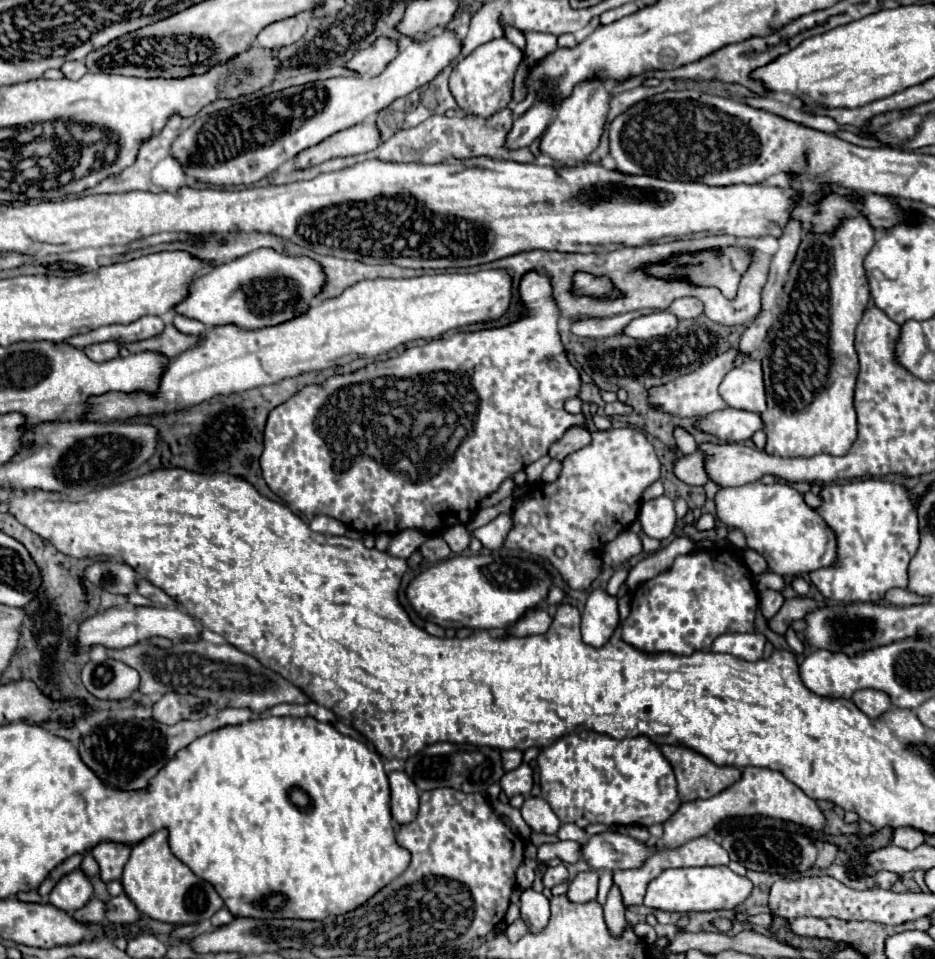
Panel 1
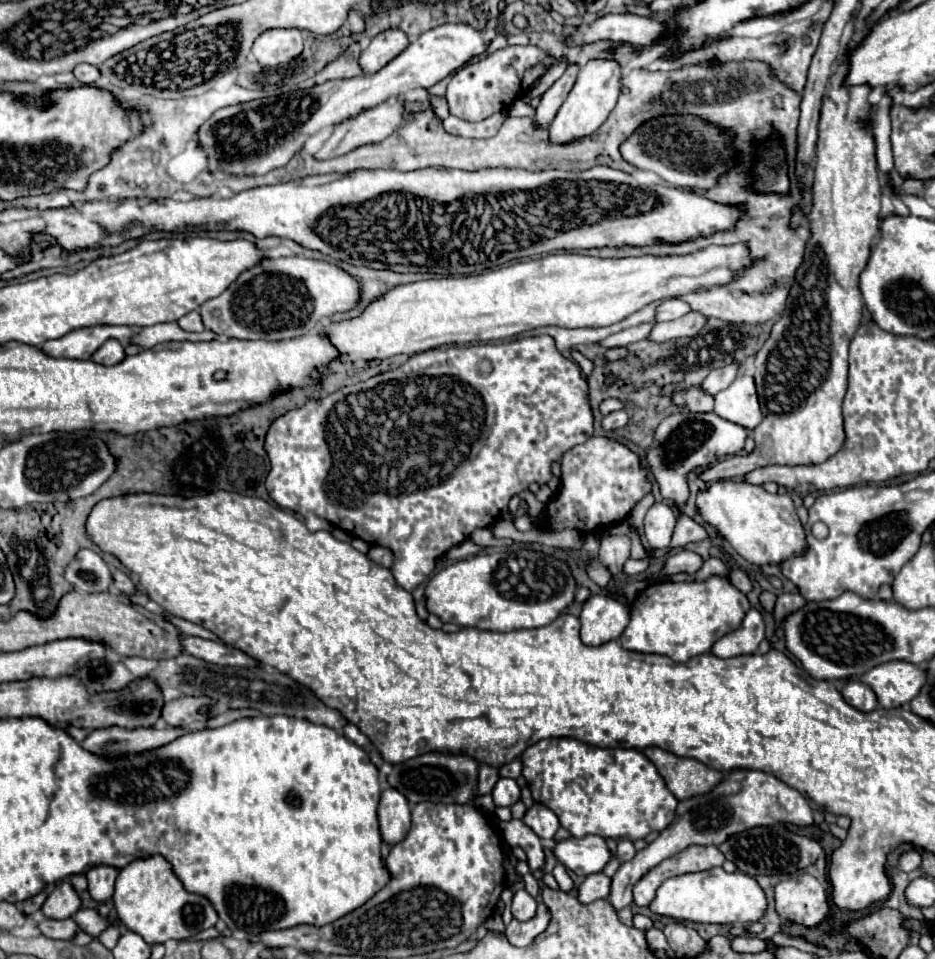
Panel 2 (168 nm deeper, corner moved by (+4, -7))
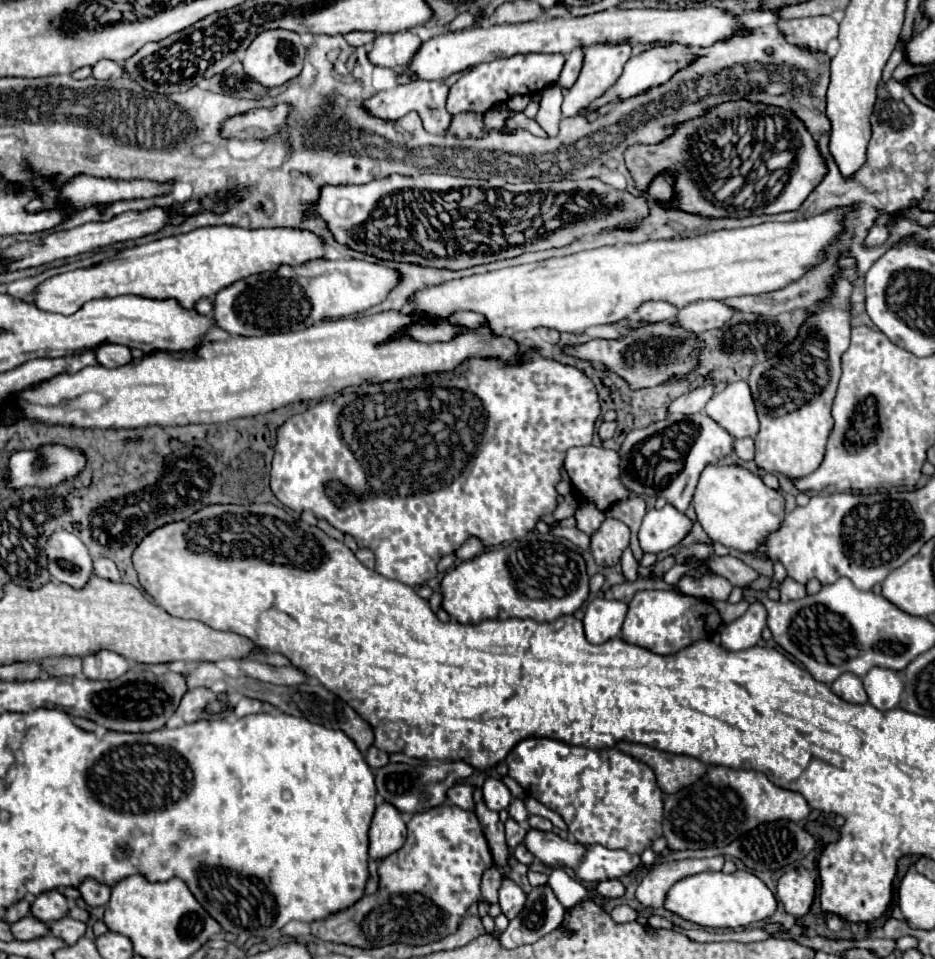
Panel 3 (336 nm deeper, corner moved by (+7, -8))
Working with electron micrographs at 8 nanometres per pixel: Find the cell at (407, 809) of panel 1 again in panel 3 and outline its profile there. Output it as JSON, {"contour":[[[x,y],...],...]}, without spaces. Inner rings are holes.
{"contour":[[[381,802],[375,810],[371,828],[369,828],[369,856],[381,860],[405,844],[405,822],[403,816],[393,804]]]}

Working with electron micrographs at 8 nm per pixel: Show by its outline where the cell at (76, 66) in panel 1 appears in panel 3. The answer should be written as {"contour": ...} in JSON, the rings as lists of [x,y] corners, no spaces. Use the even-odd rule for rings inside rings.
{"contour":[[[99,60],[97,64],[91,66],[91,76],[97,80],[109,80],[109,78],[119,78],[123,74],[121,64],[111,62],[111,60]]]}

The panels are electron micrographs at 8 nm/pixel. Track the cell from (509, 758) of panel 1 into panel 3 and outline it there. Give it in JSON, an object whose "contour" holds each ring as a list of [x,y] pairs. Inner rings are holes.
{"contour":[[[459,784],[459,786],[455,786],[455,788],[451,788],[451,790],[447,792],[449,802],[451,802],[451,804],[457,804],[457,806],[461,806],[461,808],[465,808],[465,810],[473,810],[473,808],[475,808],[473,790],[475,790],[475,786]]]}

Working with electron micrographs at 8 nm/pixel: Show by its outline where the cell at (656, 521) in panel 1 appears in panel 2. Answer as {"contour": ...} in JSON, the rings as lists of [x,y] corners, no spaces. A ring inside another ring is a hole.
{"contour":[[[654,503],[646,513],[644,527],[646,539],[652,549],[666,549],[670,545],[672,533],[676,525],[676,515],[666,503]]]}

